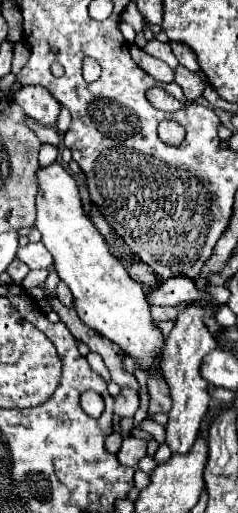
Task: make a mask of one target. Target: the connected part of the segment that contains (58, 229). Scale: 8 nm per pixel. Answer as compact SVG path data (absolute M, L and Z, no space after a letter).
M61 164L39 168L39 196L37 196L37 222L41 242L53 256L55 272L71 288L77 316L95 332L115 342L123 354L137 360L137 368L153 374L161 368L165 350L165 336L155 326L145 292L131 280L125 268L109 252L103 236L83 212L77 184Z

